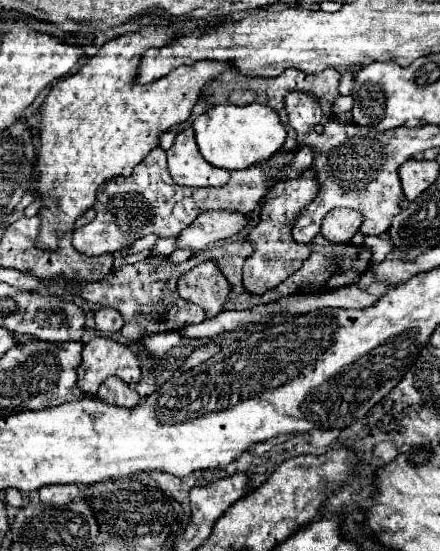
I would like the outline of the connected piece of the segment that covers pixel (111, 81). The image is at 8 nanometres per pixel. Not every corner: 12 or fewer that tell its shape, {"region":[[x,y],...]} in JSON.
{"region":[[142,26],[100,46],[42,108],[38,248],[128,176],[208,80],[196,62],[138,84]]}

